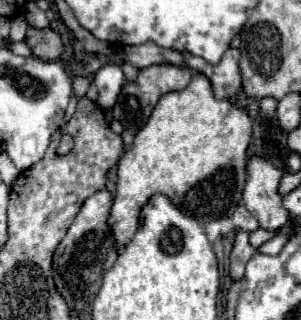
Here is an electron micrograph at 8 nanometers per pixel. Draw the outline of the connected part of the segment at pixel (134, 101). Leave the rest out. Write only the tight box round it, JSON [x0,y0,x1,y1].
[114,63,192,133]

